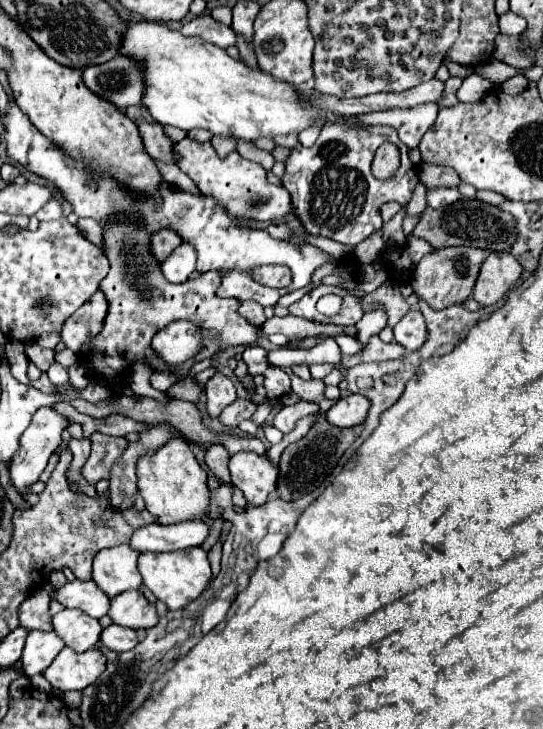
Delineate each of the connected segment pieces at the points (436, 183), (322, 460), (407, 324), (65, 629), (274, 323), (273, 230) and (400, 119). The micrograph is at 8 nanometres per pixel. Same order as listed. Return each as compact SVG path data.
M419 165L419 181L427 189L437 189L437 187L457 187L459 179L453 169L449 167L433 167L433 165Z
M321 413L315 415L315 423L309 429L309 433L291 443L283 455L281 455L281 463L279 463L279 479L277 479L277 493L283 501L295 501L311 491L315 491L319 485L325 483L325 479L331 475L331 471L335 469L339 457L345 453L345 449L359 437L361 433L361 425L349 427L349 429L337 429L331 427L325 417Z
M411 309L395 327L395 341L403 345L407 351L417 351L427 339L427 327L423 313L419 309Z
M63 609L53 615L53 631L63 639L67 647L77 653L89 651L95 647L101 635L101 625L97 619L85 615L77 609Z
M275 315L263 323L263 329L267 331L267 335L281 333L285 337L297 337L297 335L305 335L305 337L329 335L329 337L335 337L337 333L343 333L343 327L313 323L309 319L301 319L301 317L293 317L293 315L285 315L285 317Z
M271 223L271 225L267 227L267 233L269 233L271 237L277 237L277 239L287 239L287 237L291 237L291 229L289 229L285 223Z
M435 103L411 107L411 109L387 109L379 113L361 115L369 125L389 125L395 127L399 139L409 147L415 149L425 135L425 131L435 123L439 107Z

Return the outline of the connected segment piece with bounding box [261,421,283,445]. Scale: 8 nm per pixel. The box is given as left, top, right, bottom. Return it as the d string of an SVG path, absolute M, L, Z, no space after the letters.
M265 421L265 423L261 425L261 429L263 429L263 433L265 433L265 439L267 439L271 445L275 445L275 443L279 443L279 441L283 439L283 433L281 433L277 427L273 427L269 421Z

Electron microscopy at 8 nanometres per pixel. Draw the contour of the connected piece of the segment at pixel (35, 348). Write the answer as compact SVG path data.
M37 343L25 345L25 353L29 361L33 361L41 371L47 371L55 363L55 351L53 349L41 349Z

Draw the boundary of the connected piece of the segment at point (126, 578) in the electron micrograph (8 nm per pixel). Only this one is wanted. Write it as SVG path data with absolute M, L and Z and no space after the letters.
M129 545L103 549L95 555L91 579L109 597L117 597L127 589L139 589L141 573L137 571L137 557L139 553L133 551Z

